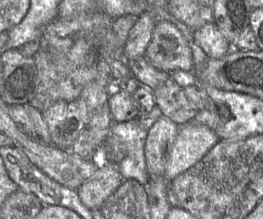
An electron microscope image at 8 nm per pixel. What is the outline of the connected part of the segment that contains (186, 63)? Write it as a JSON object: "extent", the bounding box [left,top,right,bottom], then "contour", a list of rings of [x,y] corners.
{"extent":[144,19,194,71],"contour":[[[161,19],[156,23],[144,56],[159,71],[194,70],[192,44],[178,28],[174,19]]]}

